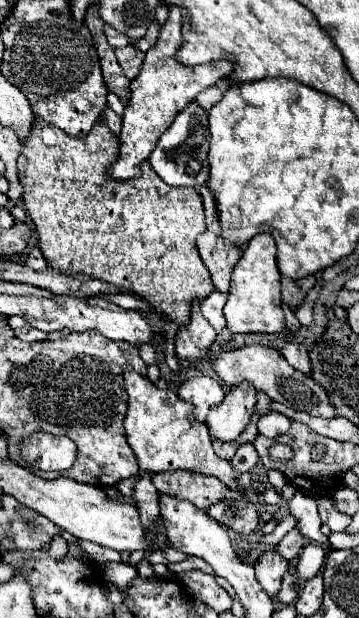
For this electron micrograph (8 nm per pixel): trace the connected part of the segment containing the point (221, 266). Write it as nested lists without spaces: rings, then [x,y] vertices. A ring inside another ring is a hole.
[[[207,184],[197,188],[197,190],[203,198],[205,216],[207,216],[207,230],[203,234],[199,234],[199,256],[201,256],[203,264],[207,266],[209,274],[211,274],[215,290],[227,292],[231,272],[233,272],[235,264],[239,262],[243,250],[227,244],[221,238],[221,226],[219,226],[219,220],[217,220],[215,200],[213,200],[213,194],[209,192]]]

